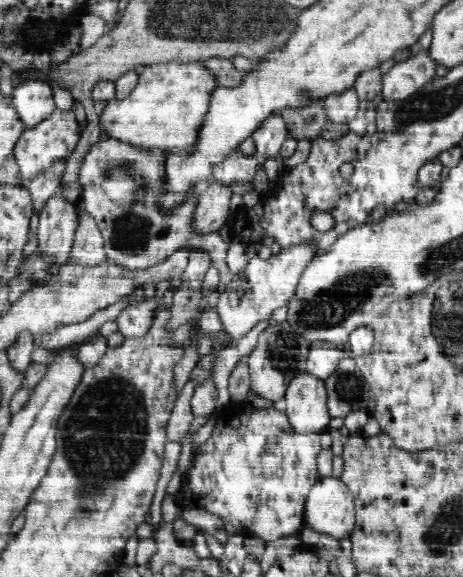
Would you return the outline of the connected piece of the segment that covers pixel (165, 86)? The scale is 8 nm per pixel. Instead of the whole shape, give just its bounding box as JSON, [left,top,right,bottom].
[98,61,215,153]

